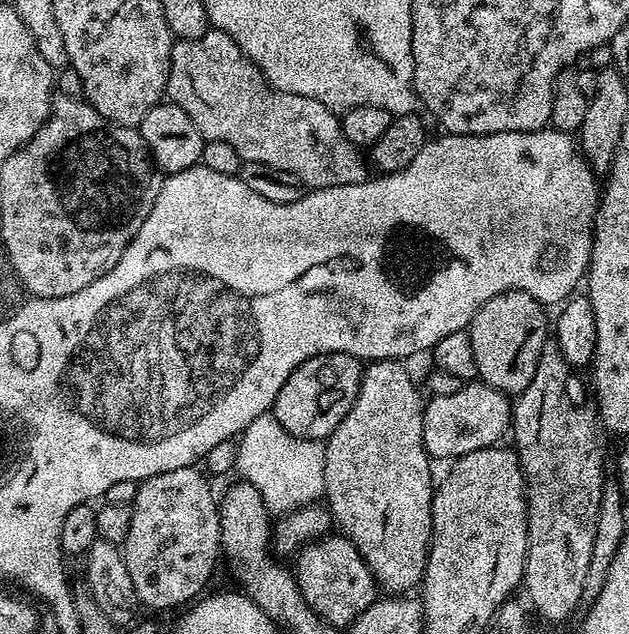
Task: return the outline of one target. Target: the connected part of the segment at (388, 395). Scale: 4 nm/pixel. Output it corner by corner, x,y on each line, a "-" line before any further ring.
378,358
369,361
363,367
360,379
360,390
356,393
356,399
352,405
352,411
345,418
341,419
338,428
323,443
324,447
324,493
323,497
328,498
326,509
332,515
332,521
338,527
339,533
358,548
362,560
370,568
373,580
381,591
392,596
404,596
412,589
419,587
424,580
424,569
428,563
428,552
432,544
432,495
434,493
434,478
432,482
432,466
430,455
424,447
424,406
420,394
416,391
416,386
412,383
412,378
408,375
408,370
403,361
391,358

